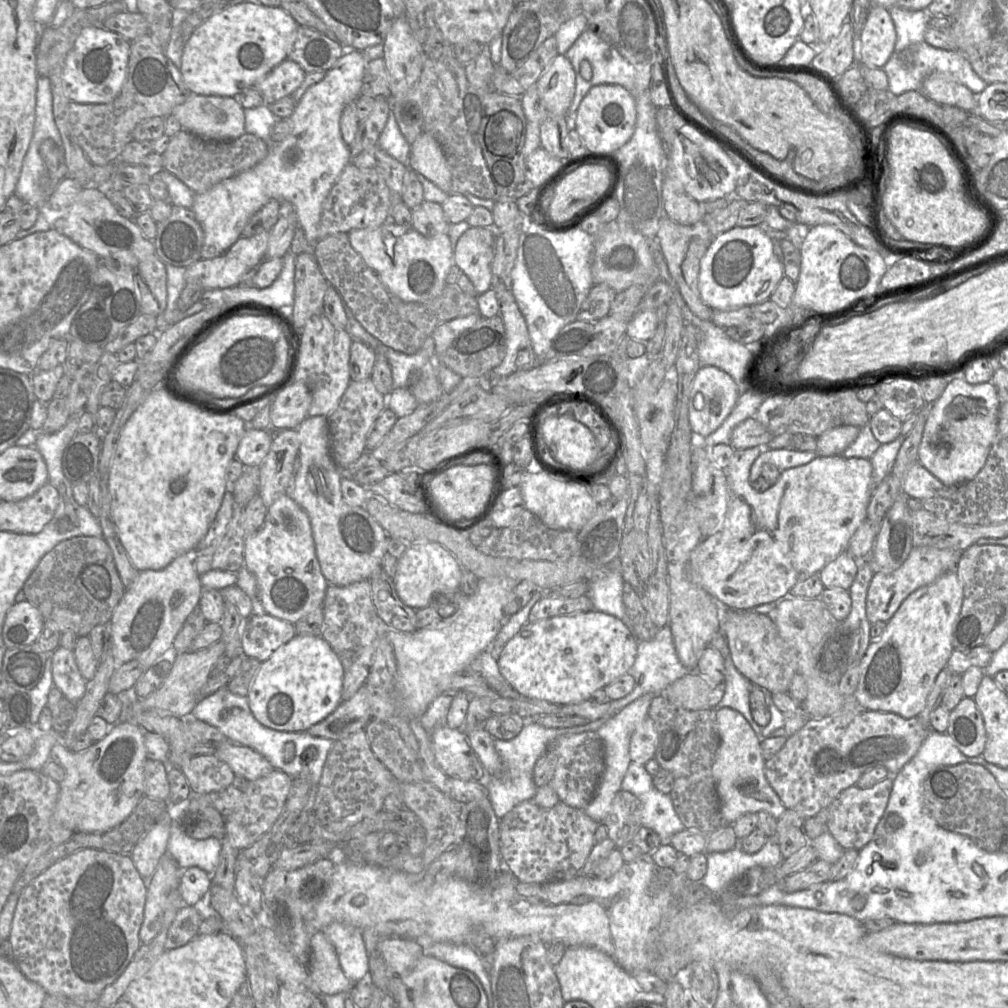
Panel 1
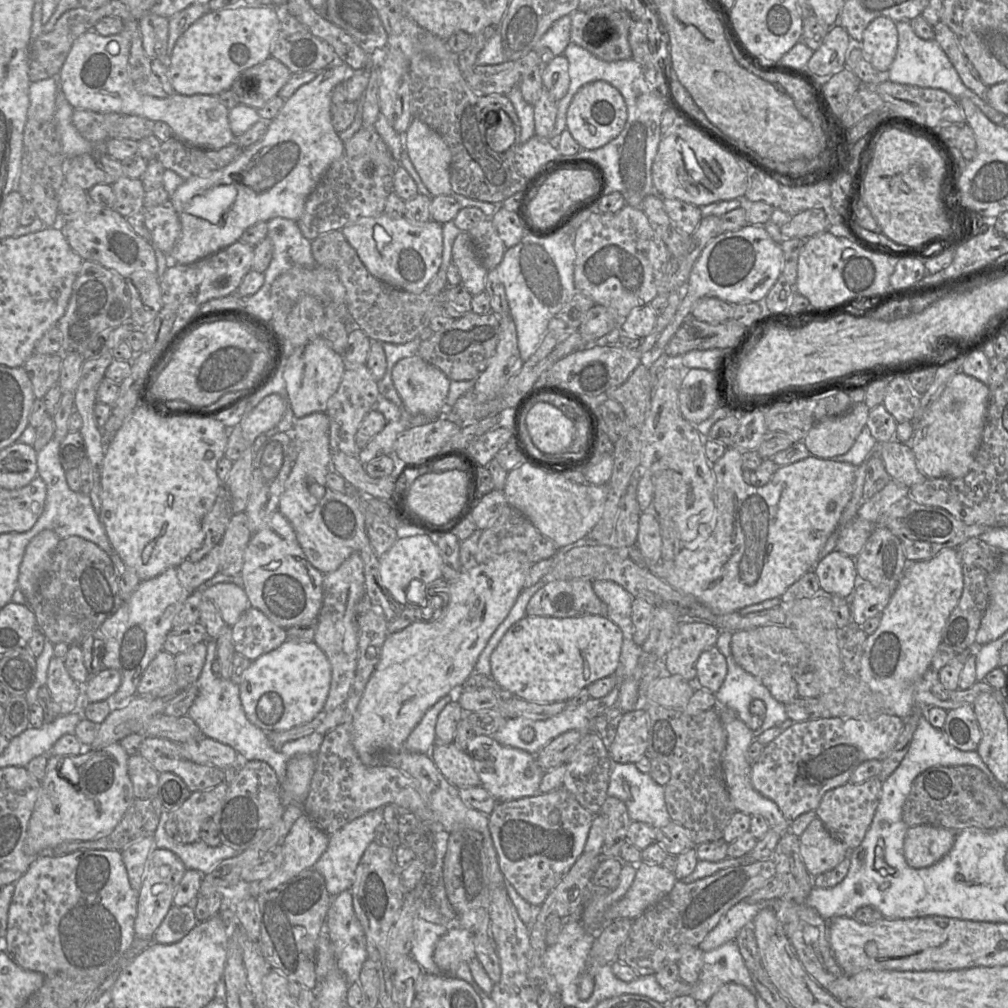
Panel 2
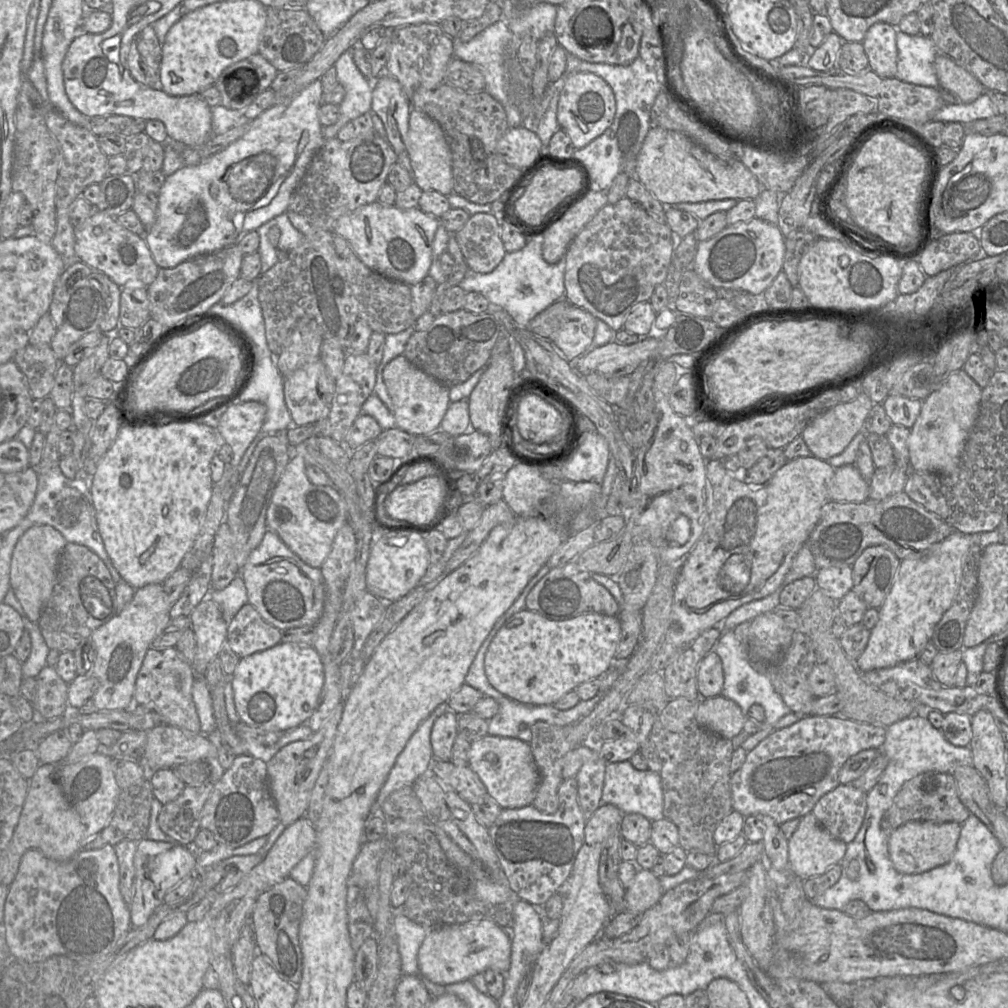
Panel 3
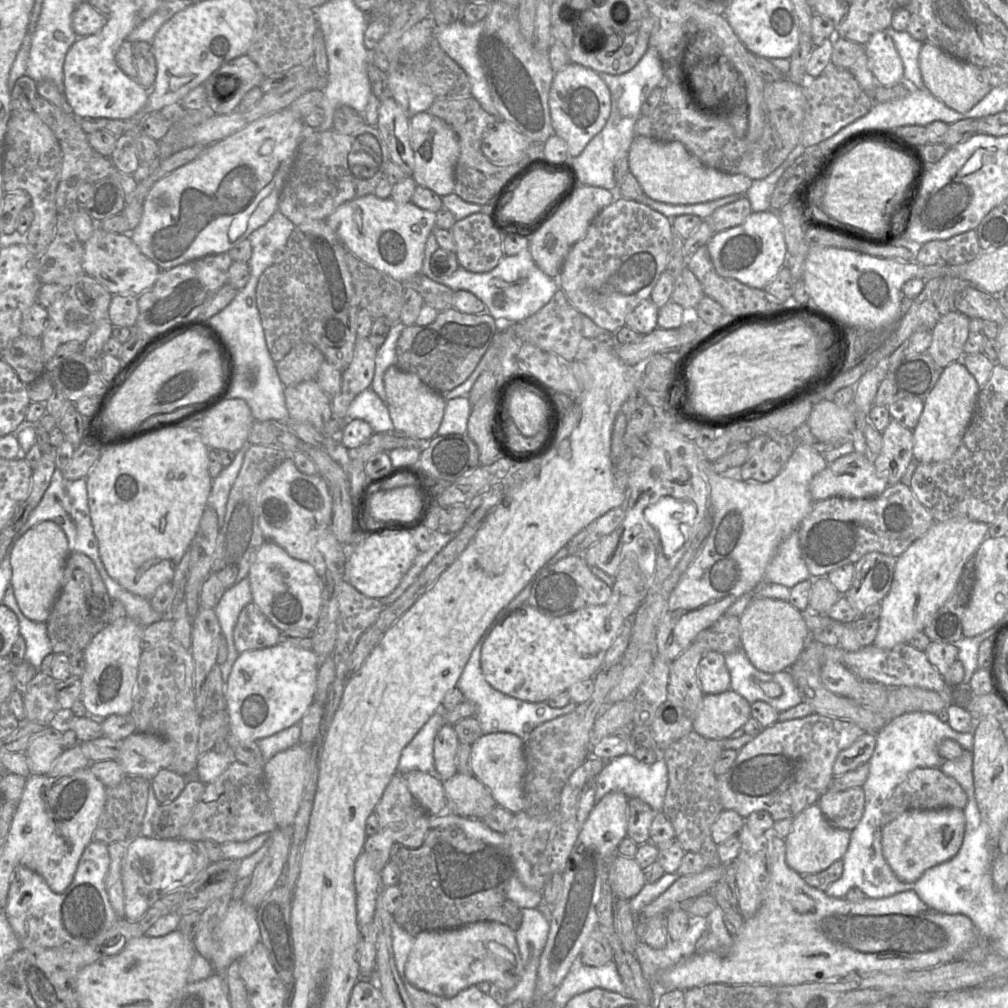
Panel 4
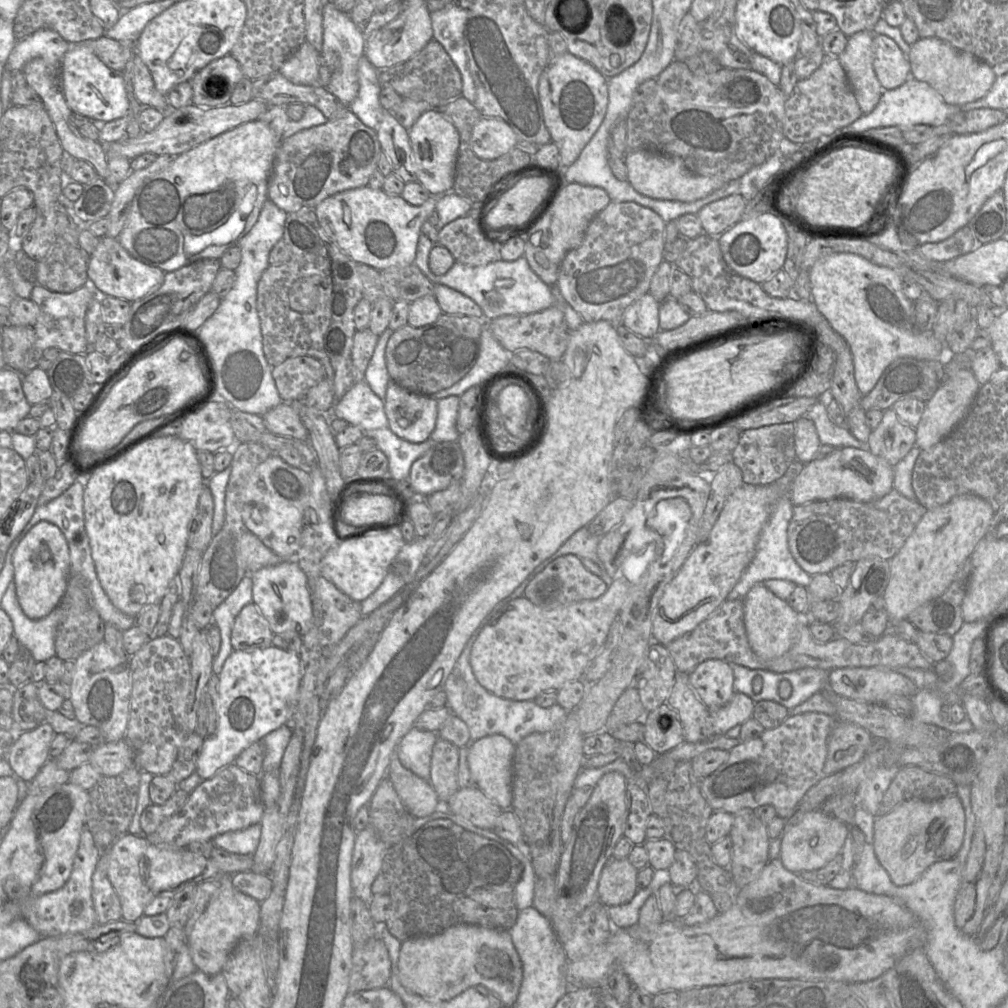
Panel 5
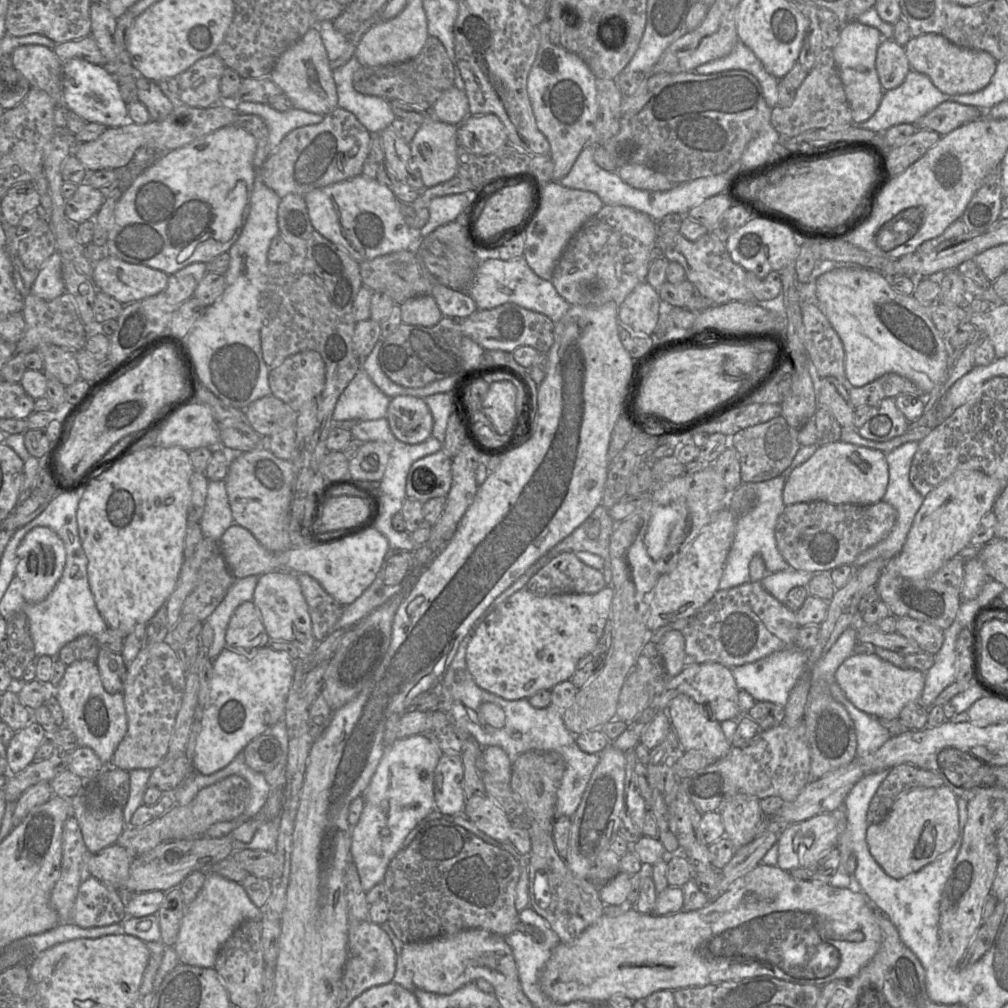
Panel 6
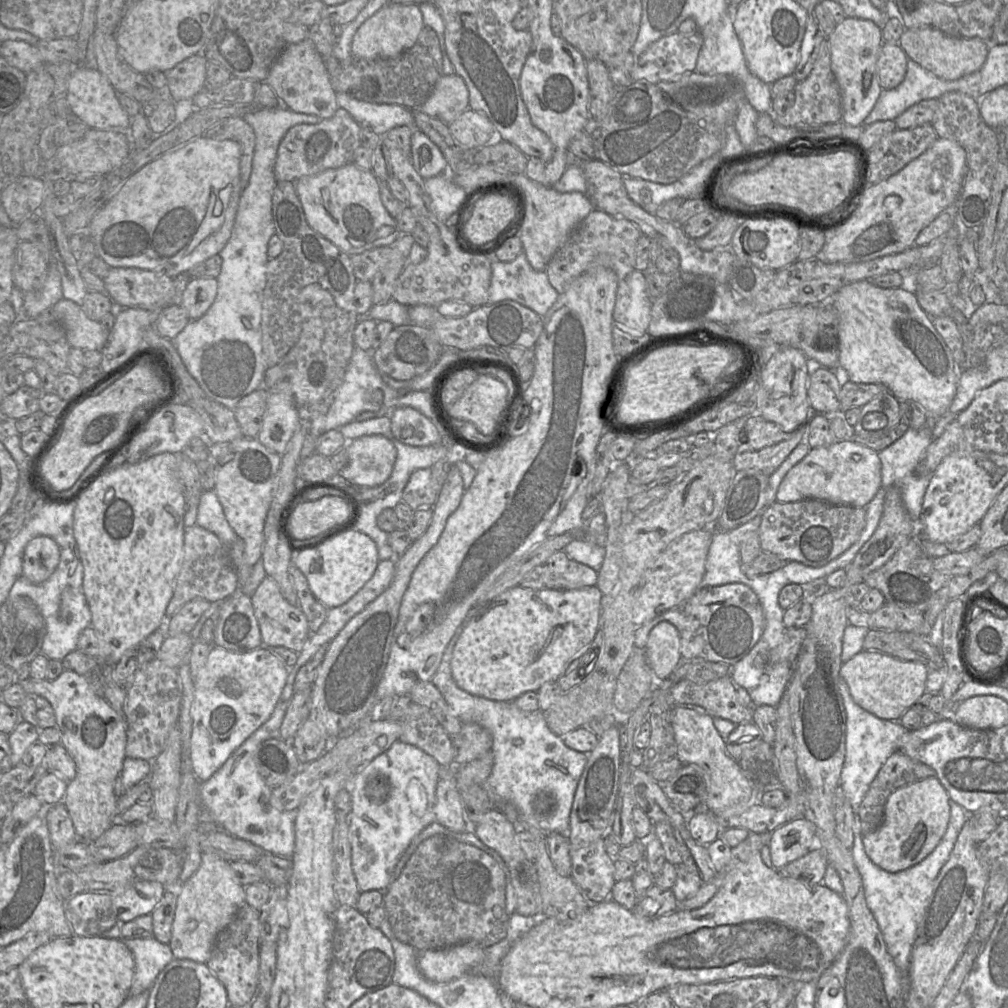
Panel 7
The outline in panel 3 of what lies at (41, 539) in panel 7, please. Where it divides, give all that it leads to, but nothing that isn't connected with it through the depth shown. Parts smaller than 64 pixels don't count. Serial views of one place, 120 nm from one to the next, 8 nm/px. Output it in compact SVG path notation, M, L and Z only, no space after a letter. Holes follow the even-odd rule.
M36 525L18 540L11 560L10 585L30 621L38 623L57 580L60 555L67 544L63 535L50 525Z

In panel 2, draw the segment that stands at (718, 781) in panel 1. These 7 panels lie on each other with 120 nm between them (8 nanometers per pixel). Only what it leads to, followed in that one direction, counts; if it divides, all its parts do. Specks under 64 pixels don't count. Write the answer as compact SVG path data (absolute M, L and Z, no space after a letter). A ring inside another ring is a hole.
M729 708L720 710L719 716L727 734L726 747L722 758L722 769L726 787L736 811L749 815L762 815L767 820L770 828L781 836L786 832L790 832L790 822L785 819L777 804L755 790L752 785L751 764L746 759L746 753L755 739L753 731L738 717L735 711Z

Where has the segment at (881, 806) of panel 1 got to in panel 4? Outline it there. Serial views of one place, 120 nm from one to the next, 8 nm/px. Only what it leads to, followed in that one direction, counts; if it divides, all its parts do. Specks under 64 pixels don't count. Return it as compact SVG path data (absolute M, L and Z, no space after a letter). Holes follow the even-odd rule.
M862 787L844 791L827 789L816 803L830 824L852 831L864 813L865 795Z

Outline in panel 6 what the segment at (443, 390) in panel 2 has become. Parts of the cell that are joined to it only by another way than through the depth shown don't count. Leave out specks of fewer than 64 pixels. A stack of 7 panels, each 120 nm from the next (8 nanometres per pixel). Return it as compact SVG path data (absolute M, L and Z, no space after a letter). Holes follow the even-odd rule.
M396 396L390 400L386 418L393 435L406 444L432 437L433 417L423 398Z

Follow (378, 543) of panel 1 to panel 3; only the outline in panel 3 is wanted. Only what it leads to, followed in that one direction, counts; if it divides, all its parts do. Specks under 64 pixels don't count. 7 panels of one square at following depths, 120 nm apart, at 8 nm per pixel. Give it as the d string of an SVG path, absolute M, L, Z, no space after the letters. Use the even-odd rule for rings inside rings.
M290 445L289 455L290 460L273 492L267 510L267 528L277 533L288 548L307 565L321 568L331 551L337 532L346 524L346 504L341 492L333 485L320 486L310 482L306 475L305 459L300 454L295 453L294 447Z

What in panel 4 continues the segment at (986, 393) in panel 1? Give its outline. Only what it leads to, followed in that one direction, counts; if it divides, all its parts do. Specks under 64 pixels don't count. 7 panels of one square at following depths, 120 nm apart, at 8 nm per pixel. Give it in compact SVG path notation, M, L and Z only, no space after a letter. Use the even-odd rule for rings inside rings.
M959 362L944 368L935 387L924 400L924 409L913 431L913 458L918 463L942 462L951 458L962 443L971 423L980 386Z

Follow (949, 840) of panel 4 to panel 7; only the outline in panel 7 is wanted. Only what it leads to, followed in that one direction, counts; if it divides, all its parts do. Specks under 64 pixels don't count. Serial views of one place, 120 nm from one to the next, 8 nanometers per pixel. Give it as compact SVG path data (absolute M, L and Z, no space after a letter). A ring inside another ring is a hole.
M927 777L892 792L885 803L881 824L862 838L870 860L881 869L896 873L926 858L939 844L950 819L950 798L938 778Z

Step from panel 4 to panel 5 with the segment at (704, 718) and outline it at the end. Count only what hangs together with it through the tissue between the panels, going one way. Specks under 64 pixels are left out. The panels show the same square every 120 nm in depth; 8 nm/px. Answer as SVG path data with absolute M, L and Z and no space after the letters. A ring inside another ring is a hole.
M735 692L731 699L718 709L711 709L709 717L713 735L724 735L729 729L741 725L752 717L755 702L741 692Z

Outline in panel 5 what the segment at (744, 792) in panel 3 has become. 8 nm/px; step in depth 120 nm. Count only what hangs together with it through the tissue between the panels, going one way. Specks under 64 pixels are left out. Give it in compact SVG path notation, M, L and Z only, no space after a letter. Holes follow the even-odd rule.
M819 712L788 715L777 727L765 729L758 738L740 742L729 750L728 759L709 776L701 779L700 790L713 809L732 815L742 809L772 805L787 820L804 794L823 775L827 739L836 718Z

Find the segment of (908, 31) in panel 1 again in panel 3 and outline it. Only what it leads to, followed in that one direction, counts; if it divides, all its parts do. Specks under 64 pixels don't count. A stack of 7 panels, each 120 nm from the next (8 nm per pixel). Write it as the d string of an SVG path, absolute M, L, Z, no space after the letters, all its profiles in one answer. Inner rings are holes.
M896 28L897 71L895 78L940 91L945 103L959 104L958 99L940 87L934 61L939 53L931 37L908 35Z

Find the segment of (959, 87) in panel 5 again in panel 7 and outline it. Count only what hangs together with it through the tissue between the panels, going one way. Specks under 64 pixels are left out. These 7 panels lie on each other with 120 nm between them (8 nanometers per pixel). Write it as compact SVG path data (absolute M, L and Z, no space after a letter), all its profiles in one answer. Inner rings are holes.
M923 27L905 29L898 44L907 57L943 80L957 80L978 71L986 62L990 42L980 38L958 38L939 29Z

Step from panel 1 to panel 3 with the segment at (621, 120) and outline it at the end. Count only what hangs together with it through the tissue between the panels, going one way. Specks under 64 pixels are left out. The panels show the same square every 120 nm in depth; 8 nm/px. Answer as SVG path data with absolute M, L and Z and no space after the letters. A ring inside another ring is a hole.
M577 73L567 78L560 93L557 121L571 139L575 149L581 149L602 135L613 123L616 101L613 90L601 77L592 73Z

